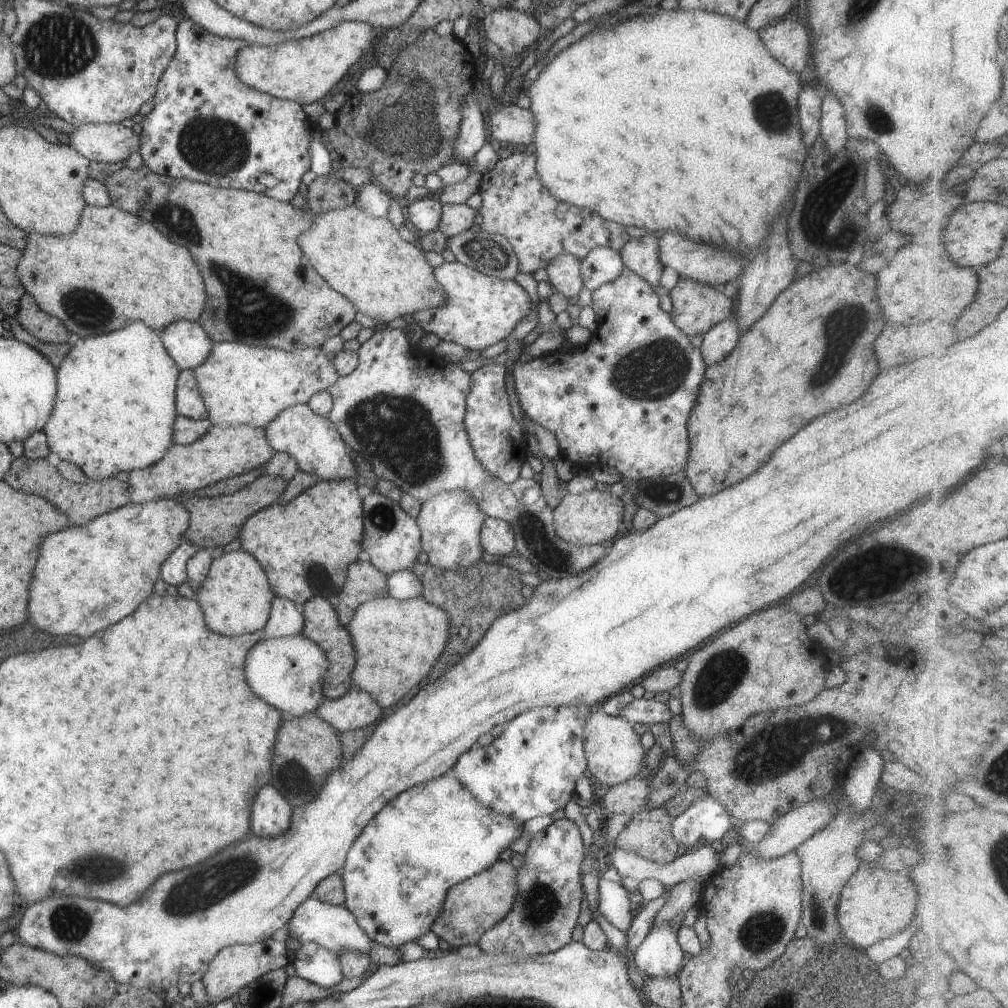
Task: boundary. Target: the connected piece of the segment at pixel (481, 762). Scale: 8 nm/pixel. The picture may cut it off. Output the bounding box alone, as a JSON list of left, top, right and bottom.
[450,707,587,824]

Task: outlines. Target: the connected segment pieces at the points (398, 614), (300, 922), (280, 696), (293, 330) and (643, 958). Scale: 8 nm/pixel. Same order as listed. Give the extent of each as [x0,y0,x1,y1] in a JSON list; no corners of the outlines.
[[346,594,451,711],[280,897,372,955],[244,633,327,717],[103,164,354,353],[633,921,683,979]]

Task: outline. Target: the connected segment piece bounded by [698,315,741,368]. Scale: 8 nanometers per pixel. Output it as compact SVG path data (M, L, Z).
M731 315L702 334L698 349L706 368L721 362L733 350L739 334L741 333L737 329L736 318Z

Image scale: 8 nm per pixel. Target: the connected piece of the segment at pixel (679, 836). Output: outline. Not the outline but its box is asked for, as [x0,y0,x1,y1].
[670,794,736,850]

